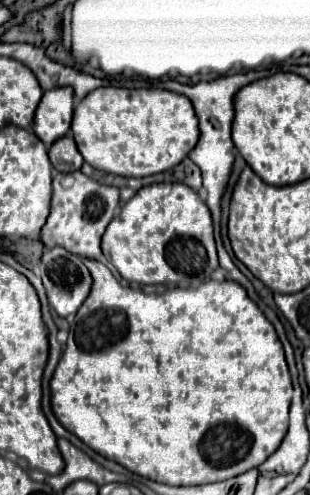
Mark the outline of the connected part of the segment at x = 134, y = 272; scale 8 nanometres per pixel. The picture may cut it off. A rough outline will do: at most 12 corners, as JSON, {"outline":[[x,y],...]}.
{"outline":[[184,183],[142,187],[106,227],[124,279],[198,287],[212,215]]}

